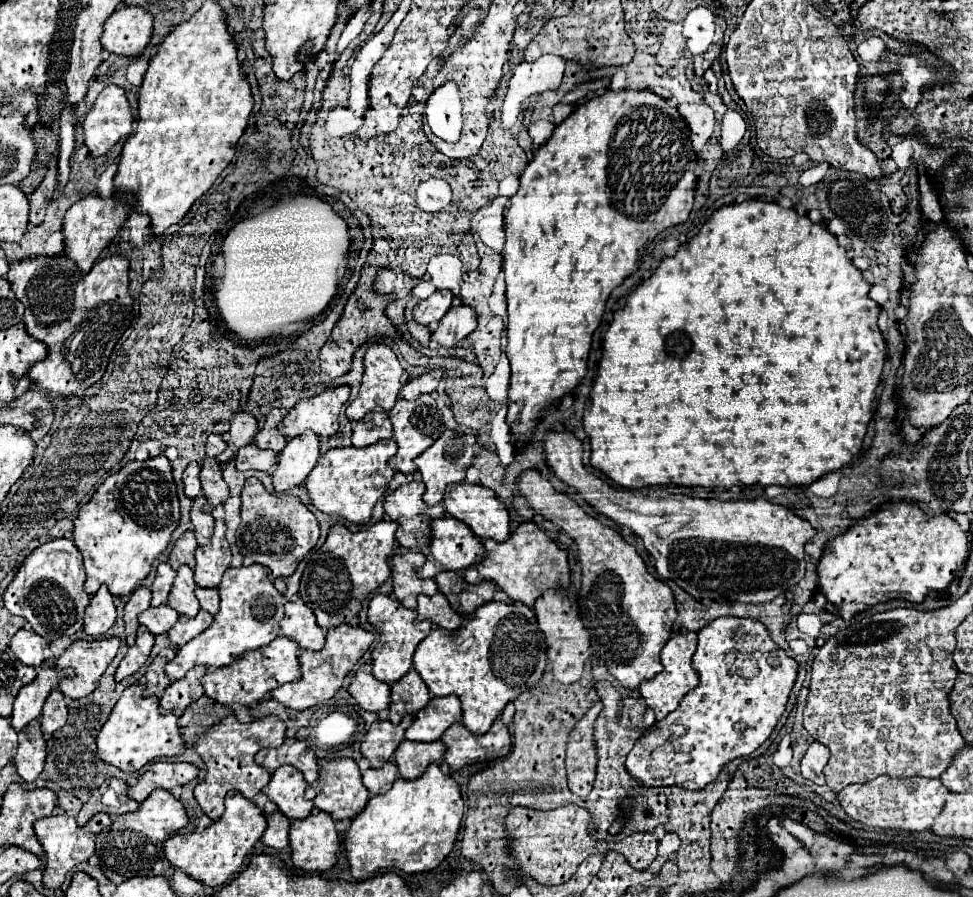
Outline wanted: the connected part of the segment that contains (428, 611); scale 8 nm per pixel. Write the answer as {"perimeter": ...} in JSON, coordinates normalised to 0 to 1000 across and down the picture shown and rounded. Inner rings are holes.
{"perimeter":[[[448,661],[446,666],[432,663],[428,681],[430,681],[430,690],[442,690],[444,695],[460,703],[469,703],[475,697],[473,686],[462,677],[460,668],[454,661]]]}

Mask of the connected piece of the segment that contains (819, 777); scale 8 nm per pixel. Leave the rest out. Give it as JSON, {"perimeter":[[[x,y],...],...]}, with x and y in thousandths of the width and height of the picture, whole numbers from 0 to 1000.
{"perimeter":[[[837,826],[830,833],[830,837],[828,837],[828,842],[826,842],[824,851],[822,851],[824,866],[830,868],[830,871],[835,871],[835,873],[839,873],[839,875],[847,875],[845,857],[851,851],[851,844],[853,844],[853,837],[845,828]]]}

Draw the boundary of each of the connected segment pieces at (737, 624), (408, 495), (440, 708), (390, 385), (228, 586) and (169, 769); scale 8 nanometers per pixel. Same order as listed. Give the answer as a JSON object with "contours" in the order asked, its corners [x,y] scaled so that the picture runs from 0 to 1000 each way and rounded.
{"contours":[[[[738,688],[724,697],[717,703],[717,721],[711,741],[715,744],[719,755],[717,766],[713,766],[701,779],[695,793],[664,813],[654,826],[652,835],[645,839],[643,857],[664,877],[699,875],[711,882],[724,880],[738,866],[740,857],[746,851],[777,837],[791,822],[793,813],[802,804],[820,750],[820,737],[810,732],[806,724],[802,724],[793,715],[787,697],[777,690],[761,688]]],[[[423,536],[409,543],[395,556],[397,574],[411,585],[407,594],[409,605],[423,614],[436,614],[442,608],[444,579],[458,574],[458,567],[452,561],[444,565],[436,563],[436,547],[434,536]]],[[[469,775],[444,777],[442,784],[425,797],[423,808],[417,813],[421,826],[450,826],[454,817],[475,802],[475,788]]],[[[384,382],[378,387],[376,396],[374,396],[374,423],[370,429],[370,438],[368,443],[356,454],[356,465],[358,467],[372,467],[378,458],[393,454],[395,458],[401,458],[405,454],[405,449],[409,447],[409,438],[415,431],[415,427],[419,427],[419,416],[413,411],[409,398],[405,396],[405,391],[397,385]]],[[[255,630],[243,634],[236,632],[228,643],[224,661],[226,661],[226,681],[220,686],[218,699],[214,699],[210,706],[206,706],[203,710],[199,710],[197,715],[193,715],[189,721],[183,724],[179,737],[171,741],[173,755],[187,757],[201,741],[210,744],[236,741],[253,726],[273,721],[286,710],[288,706],[286,690],[290,686],[292,666],[284,659],[271,630]]],[[[162,848],[158,851],[140,875],[134,877],[134,889],[146,895],[158,880],[177,880],[181,875],[191,875],[203,866],[206,857],[197,851],[185,851],[185,848]]]]}

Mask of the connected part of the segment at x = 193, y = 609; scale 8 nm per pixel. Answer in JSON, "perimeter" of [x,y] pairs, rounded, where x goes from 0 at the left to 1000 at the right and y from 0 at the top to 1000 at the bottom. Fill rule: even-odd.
{"perimeter":[[[187,630],[179,645],[179,652],[177,652],[177,659],[173,666],[173,674],[177,679],[181,679],[185,686],[201,688],[201,683],[206,681],[206,674],[199,663],[199,657],[201,657],[201,650],[199,650],[197,634],[193,630]]]}

